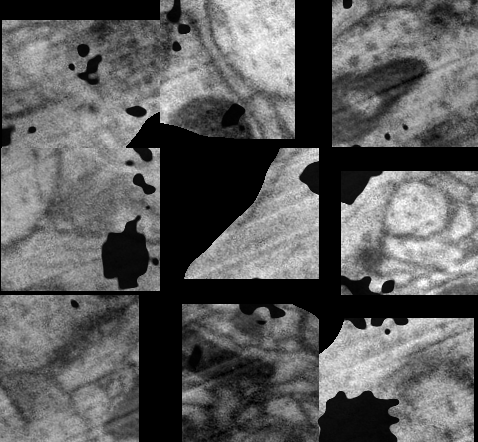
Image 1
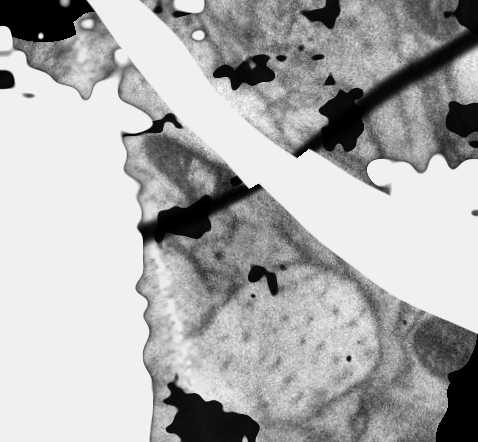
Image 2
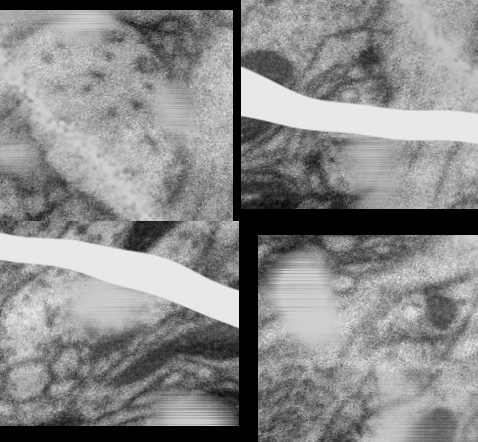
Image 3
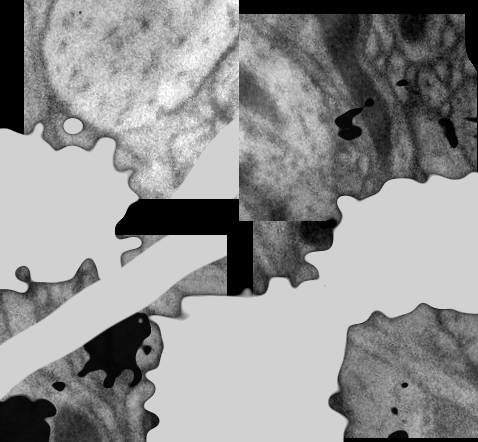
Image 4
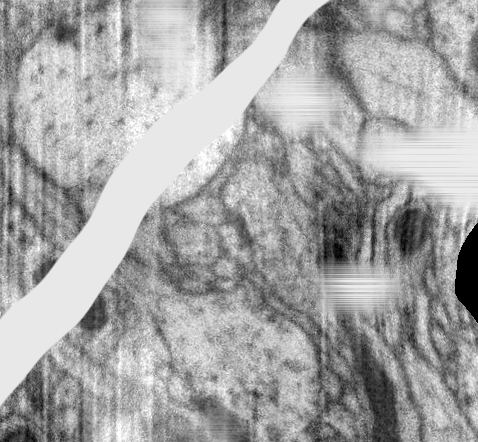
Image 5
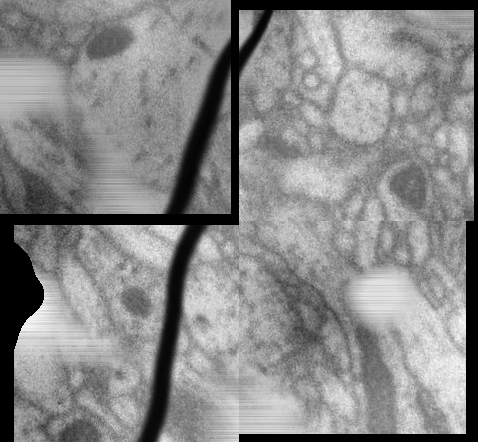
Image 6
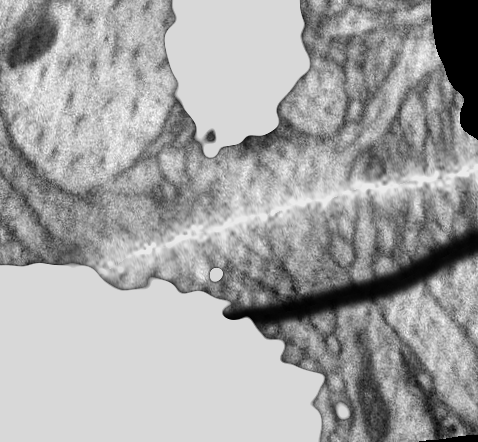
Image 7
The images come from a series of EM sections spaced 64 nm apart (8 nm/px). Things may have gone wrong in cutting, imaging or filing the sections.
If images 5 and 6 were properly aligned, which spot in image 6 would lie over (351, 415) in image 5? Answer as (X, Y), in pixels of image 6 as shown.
(338, 351)

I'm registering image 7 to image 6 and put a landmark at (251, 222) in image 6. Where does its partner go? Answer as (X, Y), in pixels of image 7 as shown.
(257, 232)

